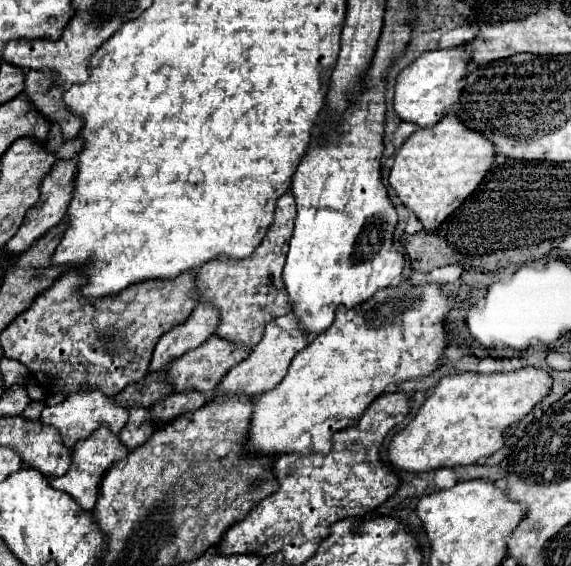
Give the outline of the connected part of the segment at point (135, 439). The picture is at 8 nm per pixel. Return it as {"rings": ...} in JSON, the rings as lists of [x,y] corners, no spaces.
{"rings":[[[142,406],[130,408],[130,418],[118,436],[120,442],[126,444],[128,450],[140,448],[140,444],[144,444],[150,438],[150,434],[154,432],[154,426],[150,422],[152,420],[150,420],[148,408],[142,408]]]}

